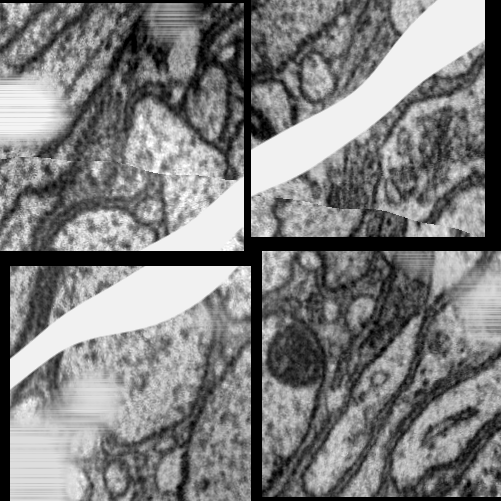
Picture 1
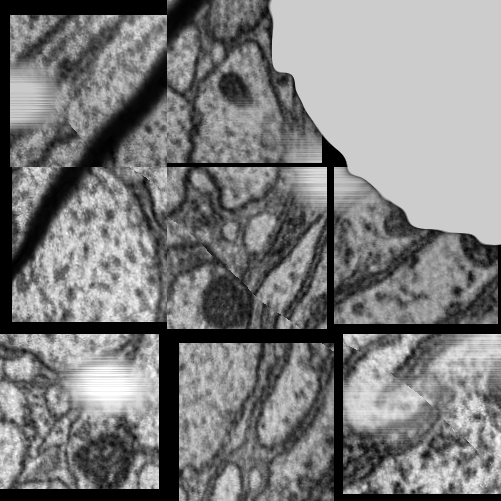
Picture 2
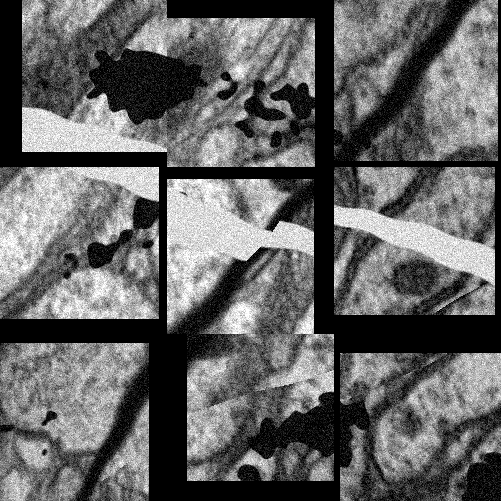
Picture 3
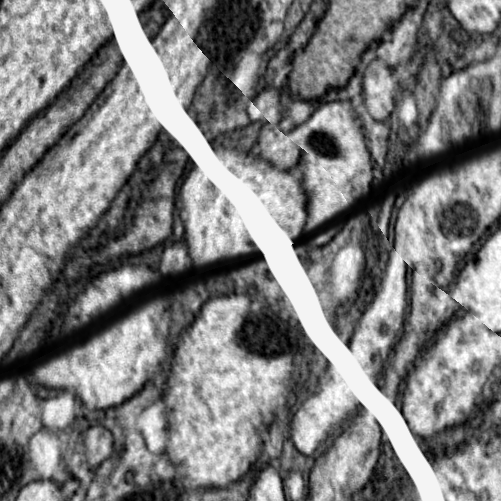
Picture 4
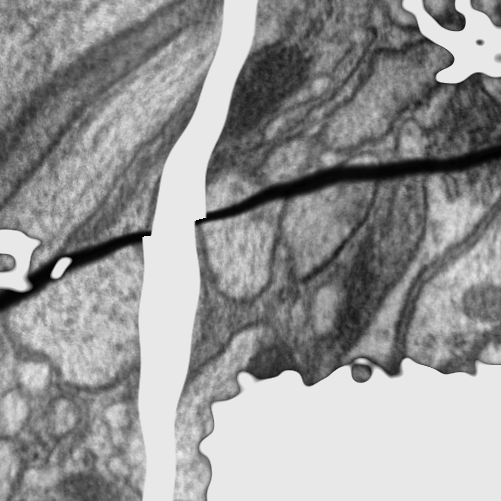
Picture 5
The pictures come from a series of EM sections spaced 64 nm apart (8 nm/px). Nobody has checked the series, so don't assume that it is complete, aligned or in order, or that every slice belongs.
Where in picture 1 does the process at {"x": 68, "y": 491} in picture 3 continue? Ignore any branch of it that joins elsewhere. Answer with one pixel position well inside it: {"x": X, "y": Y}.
{"x": 117, "y": 477}

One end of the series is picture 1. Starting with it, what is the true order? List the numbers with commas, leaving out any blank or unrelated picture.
1, 2, 4, 5, 3

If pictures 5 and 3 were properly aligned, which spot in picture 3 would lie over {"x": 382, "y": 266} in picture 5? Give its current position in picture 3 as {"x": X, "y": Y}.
{"x": 304, "y": 282}

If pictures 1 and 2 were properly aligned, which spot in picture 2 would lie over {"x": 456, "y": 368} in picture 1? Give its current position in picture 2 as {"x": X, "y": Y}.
{"x": 359, "y": 274}

